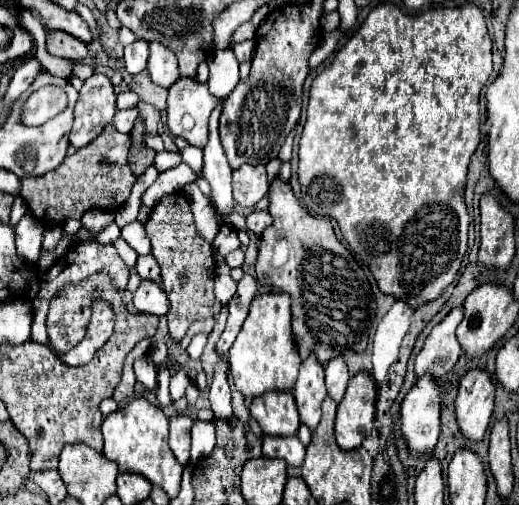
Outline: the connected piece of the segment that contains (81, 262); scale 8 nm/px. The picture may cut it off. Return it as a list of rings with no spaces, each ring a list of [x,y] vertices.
[[[89,242],[89,248],[71,248],[63,260],[57,260],[43,276],[43,282],[41,282],[41,288],[37,292],[37,298],[33,300],[33,310],[35,310],[35,318],[33,318],[33,326],[31,326],[31,340],[33,342],[39,342],[39,344],[48,344],[48,335],[46,327],[46,319],[49,310],[49,304],[53,300],[53,296],[57,296],[63,286],[67,284],[79,284],[83,282],[85,278],[97,274],[97,272],[103,272],[111,278],[111,284],[115,290],[125,290],[127,288],[127,278],[129,278],[129,268],[125,266],[125,262],[117,256],[115,252],[115,246],[109,244],[109,246],[99,246],[99,244],[93,244]]]

